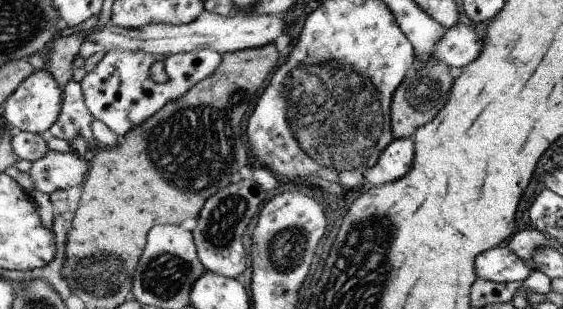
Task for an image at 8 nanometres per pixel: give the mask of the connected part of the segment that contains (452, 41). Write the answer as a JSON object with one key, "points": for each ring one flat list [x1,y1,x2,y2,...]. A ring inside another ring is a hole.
{"points":[[457,24,447,29,447,33,438,43,434,60,443,62,452,68,463,68,477,60,483,50,483,36,477,32,475,24]]}

